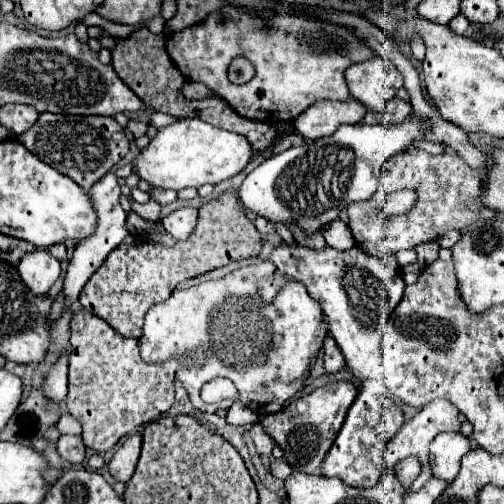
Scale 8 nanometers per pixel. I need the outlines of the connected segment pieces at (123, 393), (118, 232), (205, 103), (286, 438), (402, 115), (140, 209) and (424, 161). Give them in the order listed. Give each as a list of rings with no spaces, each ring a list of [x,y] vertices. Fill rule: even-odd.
[[[75,306],[71,320],[71,354],[69,354],[69,394],[67,410],[83,426],[83,442],[95,452],[107,452],[123,436],[139,426],[161,418],[173,406],[173,382],[177,366],[199,365],[205,354],[199,348],[195,359],[180,356],[165,366],[149,366],[141,362],[137,340],[123,338],[107,322],[95,318],[87,310]]]
[[[109,172],[105,174],[105,178],[101,178],[101,182],[97,182],[89,194],[93,198],[93,204],[97,206],[97,214],[99,214],[99,220],[97,220],[97,230],[93,234],[93,238],[87,238],[85,242],[77,242],[75,246],[75,252],[73,252],[73,260],[69,262],[67,266],[67,276],[65,276],[65,286],[63,286],[63,292],[65,296],[73,302],[77,300],[77,296],[81,294],[83,286],[87,284],[87,280],[93,276],[93,272],[105,262],[105,258],[129,236],[129,230],[127,230],[127,212],[121,208],[119,204],[119,192],[121,186],[119,186],[119,178],[115,172]]]
[[[137,28],[135,32],[131,32],[127,38],[123,40],[117,40],[115,48],[111,48],[111,66],[115,68],[115,72],[119,74],[119,78],[147,104],[151,106],[153,110],[157,112],[165,112],[165,114],[171,114],[175,118],[201,118],[207,122],[207,118],[211,118],[211,124],[217,124],[219,128],[225,128],[225,130],[231,130],[231,132],[237,132],[241,136],[245,136],[251,144],[253,144],[253,150],[265,150],[273,144],[273,140],[277,138],[277,130],[275,126],[269,126],[267,122],[257,122],[257,120],[249,120],[249,118],[243,118],[239,116],[225,100],[221,98],[207,98],[207,100],[187,100],[183,96],[183,92],[177,88],[177,68],[173,66],[167,50],[165,50],[165,34],[151,34],[147,28]]]
[[[349,380],[329,382],[307,396],[293,400],[287,408],[261,418],[263,430],[277,442],[283,450],[285,460],[293,470],[301,470],[305,474],[321,474],[321,462],[337,438],[337,432],[347,416],[347,410],[357,398],[357,386]]]
[[[391,98],[381,114],[381,122],[383,124],[401,124],[411,116],[411,104],[403,102],[399,98]]]
[[[151,198],[148,202],[131,204],[132,211],[141,214],[141,218],[145,220],[159,220],[159,212],[161,212],[161,204],[157,200]]]
[[[413,150],[413,152],[401,152],[401,154],[395,154],[391,156],[385,164],[383,164],[383,170],[379,174],[379,190],[373,198],[365,200],[365,202],[353,202],[349,204],[345,210],[347,210],[347,216],[349,216],[349,230],[357,242],[357,246],[361,250],[365,250],[367,254],[373,254],[373,256],[385,256],[385,254],[395,254],[397,250],[403,250],[403,248],[415,248],[423,242],[431,242],[431,240],[439,240],[445,232],[449,230],[465,230],[467,226],[471,224],[477,224],[481,220],[493,220],[497,216],[497,210],[493,208],[487,208],[483,202],[481,202],[481,192],[485,190],[485,182],[483,182],[483,176],[469,168],[463,158],[459,158],[457,154],[441,154],[441,156],[433,156],[433,154],[427,154],[423,150]],[[395,190],[415,190],[419,200],[415,204],[415,208],[405,214],[405,216],[395,216],[395,218],[385,218],[381,220],[381,216],[373,216],[377,210],[383,208],[385,204],[385,196],[389,192],[395,192]]]

